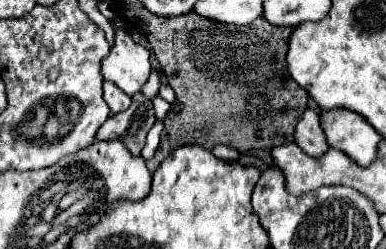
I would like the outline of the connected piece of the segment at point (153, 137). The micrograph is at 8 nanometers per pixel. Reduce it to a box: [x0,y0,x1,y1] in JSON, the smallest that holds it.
[142,121,162,159]

